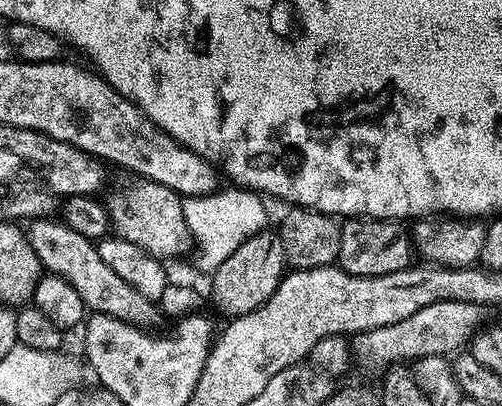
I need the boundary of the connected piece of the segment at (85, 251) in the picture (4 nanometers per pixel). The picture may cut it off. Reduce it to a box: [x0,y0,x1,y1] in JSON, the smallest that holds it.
[27,218,155,327]

